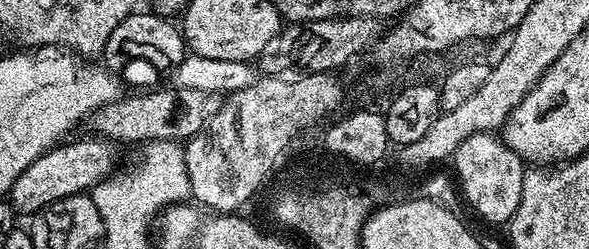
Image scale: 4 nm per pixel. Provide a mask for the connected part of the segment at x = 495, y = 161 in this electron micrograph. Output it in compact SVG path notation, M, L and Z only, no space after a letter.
M479 133L468 136L456 148L452 163L465 205L470 205L486 222L509 223L516 208L520 208L520 192L524 192L526 166L518 153L497 133Z

